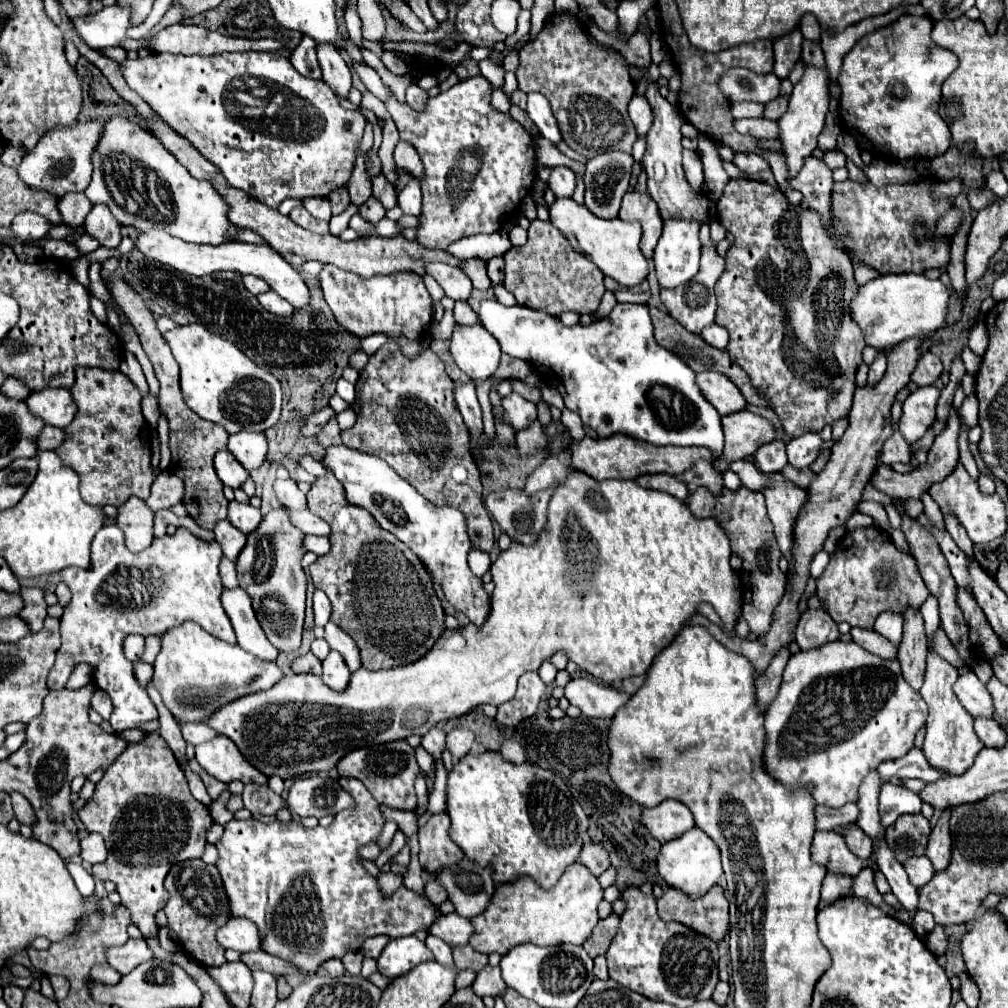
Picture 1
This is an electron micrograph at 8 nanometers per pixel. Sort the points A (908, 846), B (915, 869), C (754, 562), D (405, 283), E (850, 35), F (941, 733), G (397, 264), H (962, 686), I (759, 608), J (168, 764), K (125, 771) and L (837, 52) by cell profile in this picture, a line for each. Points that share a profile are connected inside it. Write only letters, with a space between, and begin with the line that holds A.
A
B
C I
D
E L
F
G
H
J K

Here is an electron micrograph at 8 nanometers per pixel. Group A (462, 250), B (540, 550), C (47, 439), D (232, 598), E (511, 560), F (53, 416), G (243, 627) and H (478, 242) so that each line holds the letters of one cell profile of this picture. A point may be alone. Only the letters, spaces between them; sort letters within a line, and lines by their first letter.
A H
B E
C
D G
F

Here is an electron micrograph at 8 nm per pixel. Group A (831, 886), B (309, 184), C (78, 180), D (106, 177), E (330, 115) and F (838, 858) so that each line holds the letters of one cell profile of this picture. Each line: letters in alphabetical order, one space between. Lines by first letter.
A
B E
C
D
F

